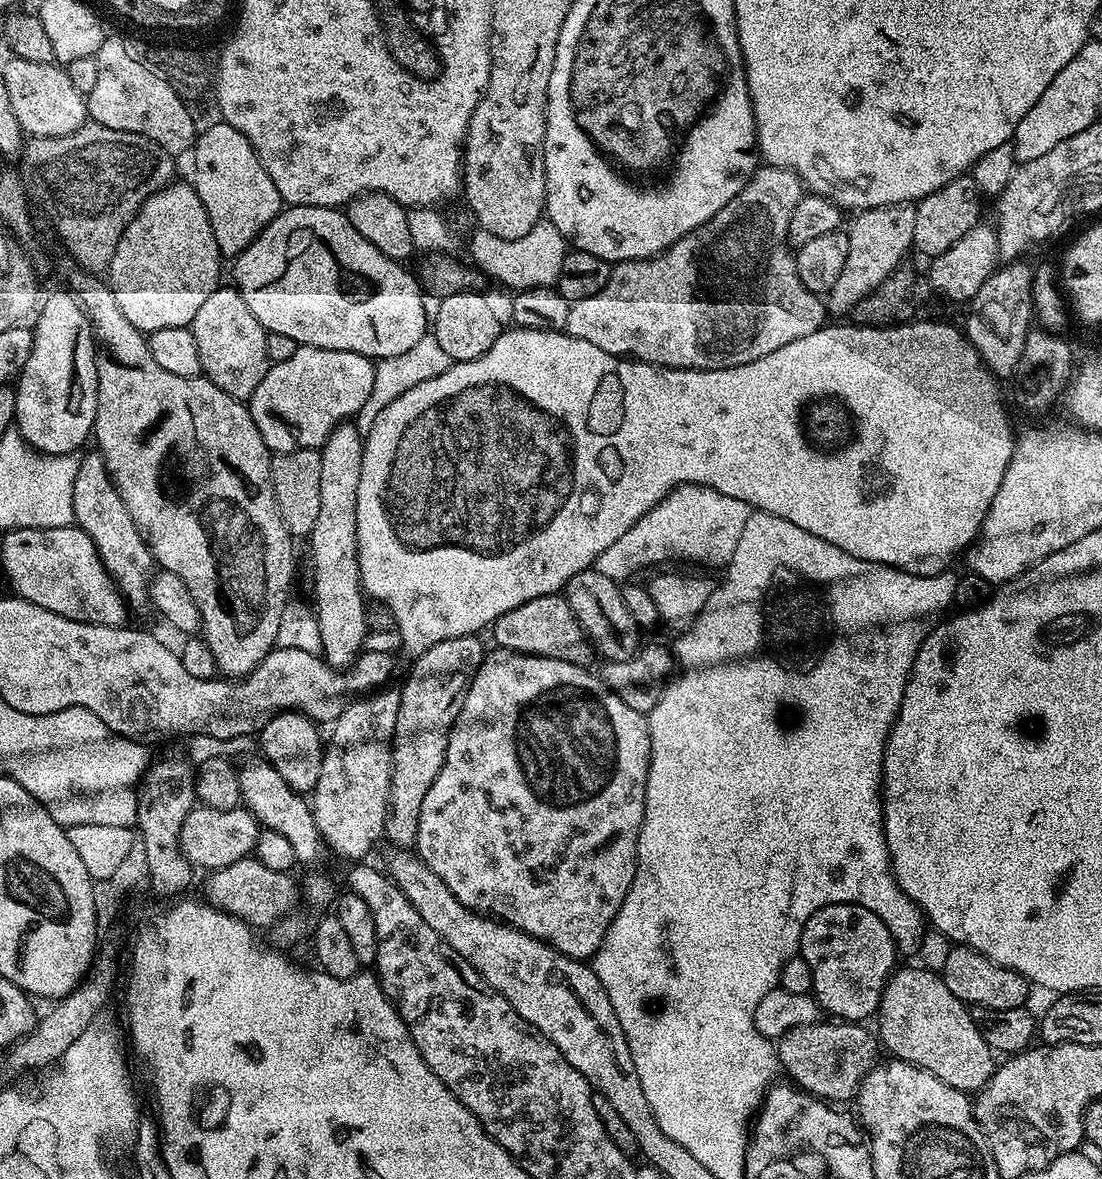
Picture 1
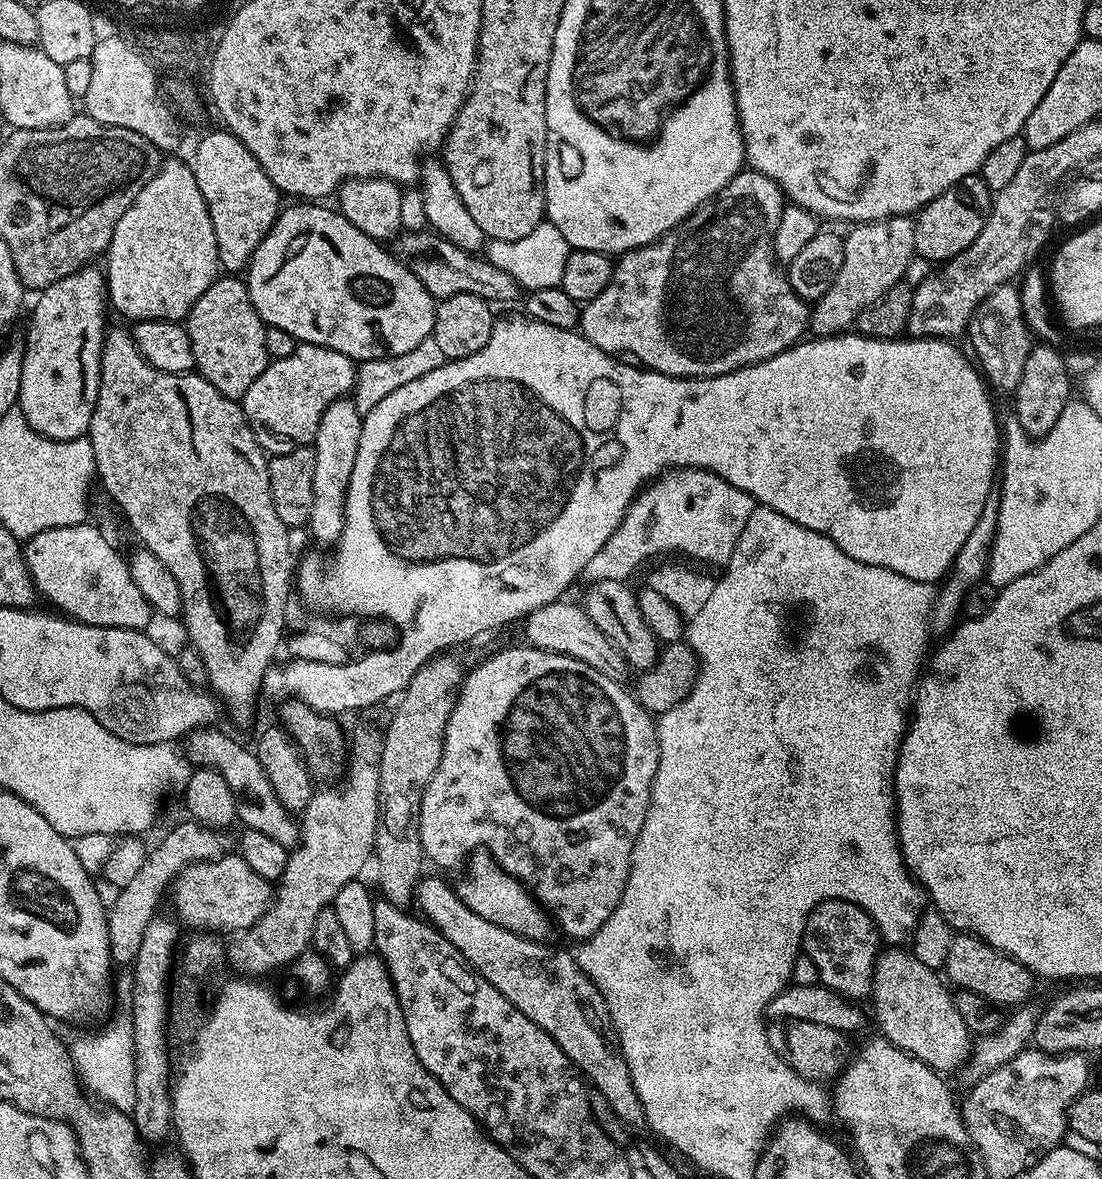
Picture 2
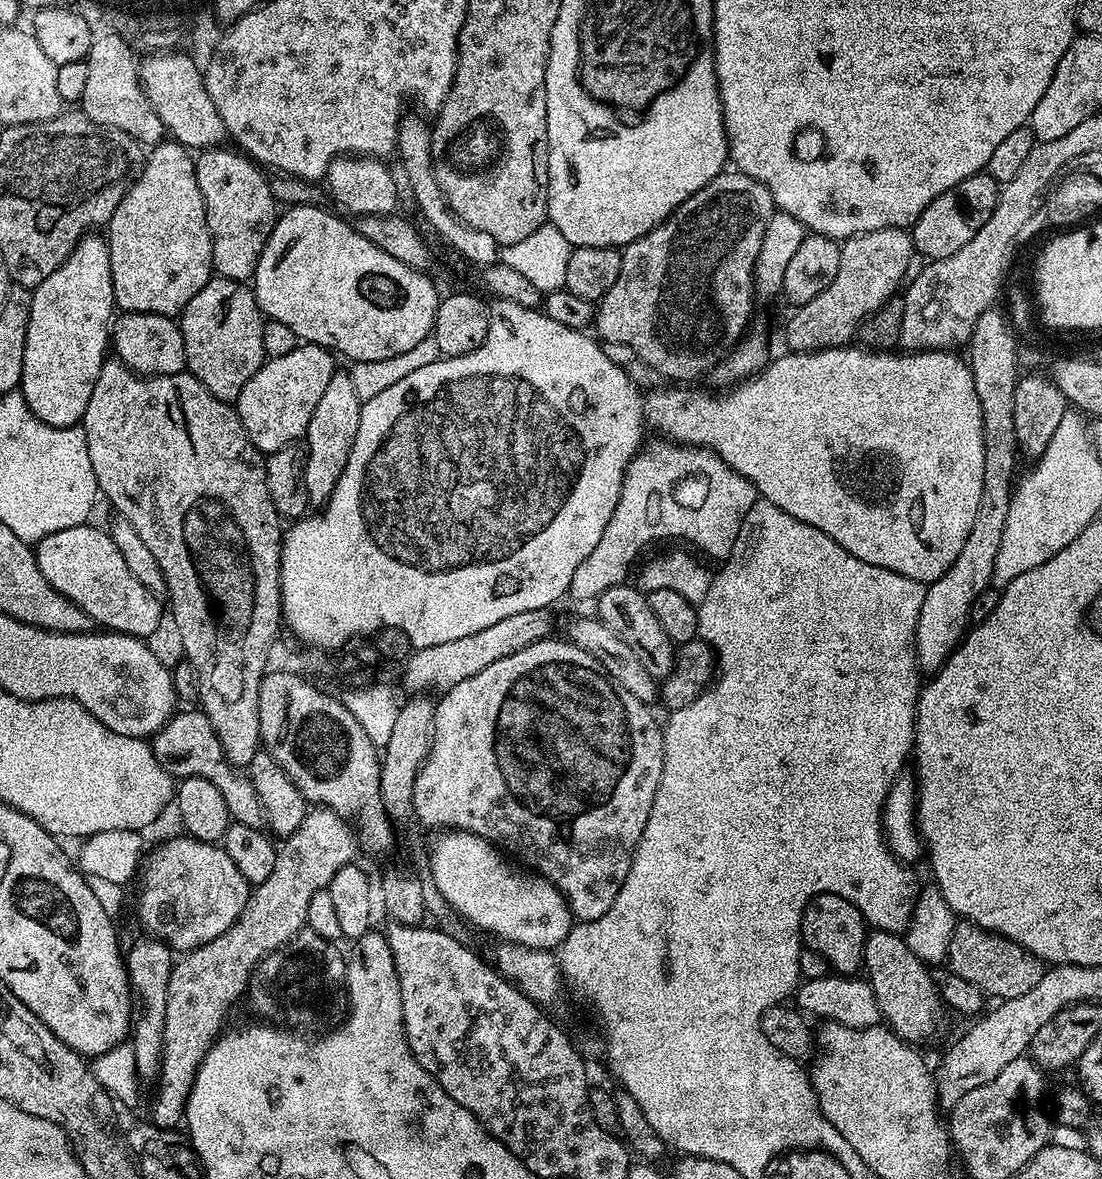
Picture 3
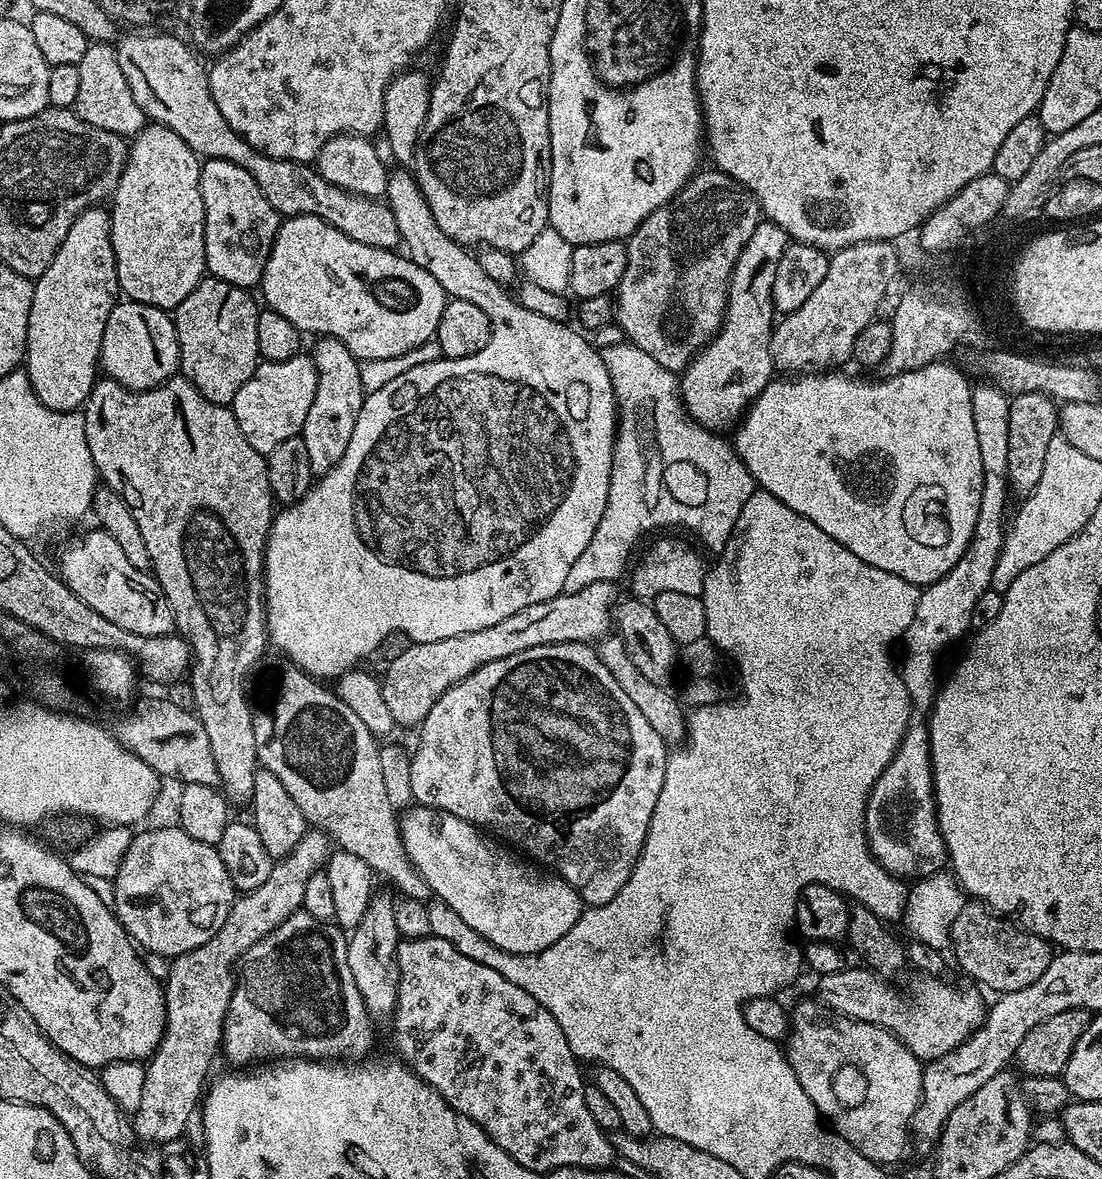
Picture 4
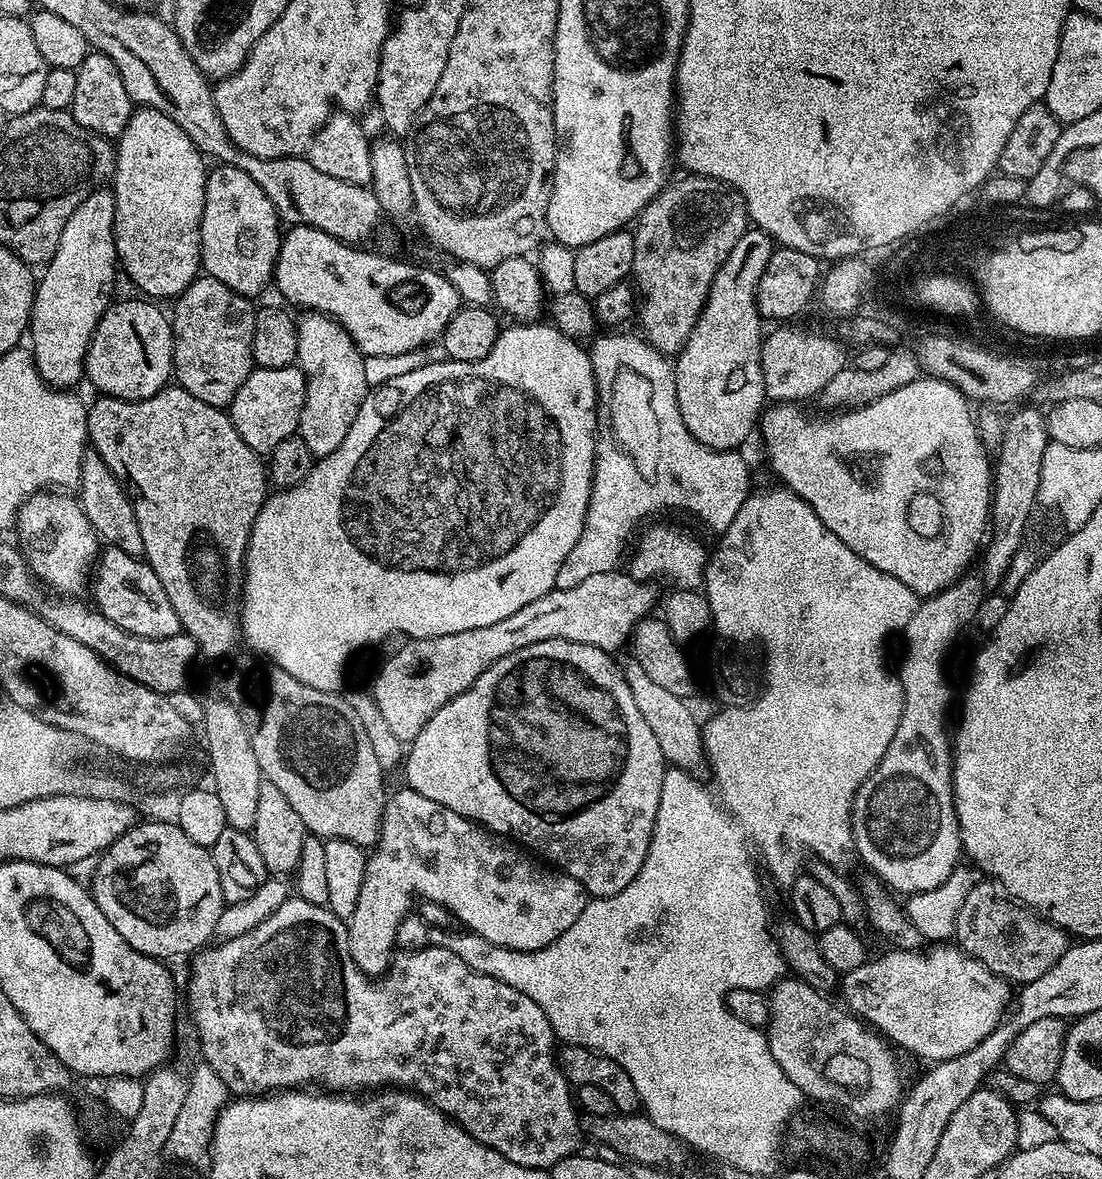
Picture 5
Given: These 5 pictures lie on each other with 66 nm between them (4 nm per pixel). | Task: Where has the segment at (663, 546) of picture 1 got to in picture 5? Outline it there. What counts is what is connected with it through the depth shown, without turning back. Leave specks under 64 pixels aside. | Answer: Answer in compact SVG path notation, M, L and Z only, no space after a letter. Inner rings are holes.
M639 335L599 336L591 341L592 348L587 349L596 379L598 439L592 493L582 534L578 542L574 542L574 550L566 554L562 570L558 570L556 588L562 590L570 590L570 586L578 586L578 582L583 582L594 574L613 571L619 565L616 563L624 552L624 543L635 530L636 523L663 508L689 508L706 527L713 528L716 534L724 533L730 522L734 522L738 510L742 510L742 502L746 502L753 487L743 451L719 452L698 442L694 434L686 430L686 422L682 422L682 414L678 410L674 364L665 353L659 352Z

